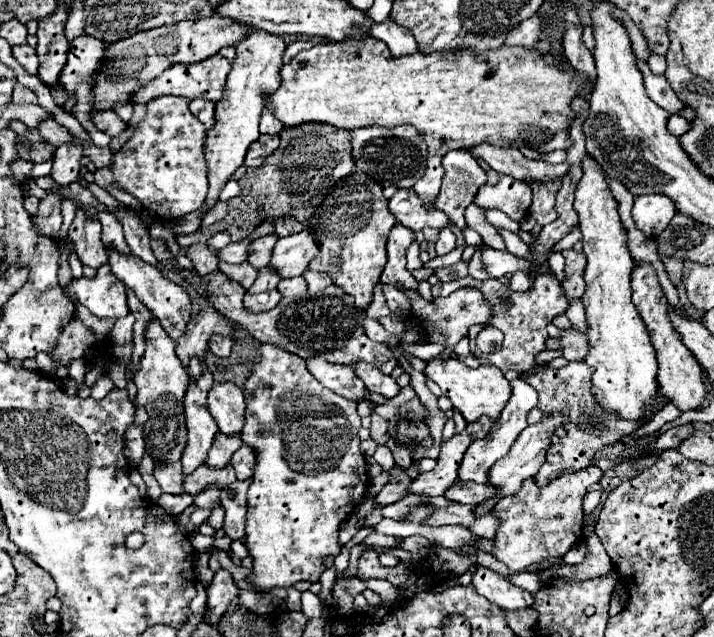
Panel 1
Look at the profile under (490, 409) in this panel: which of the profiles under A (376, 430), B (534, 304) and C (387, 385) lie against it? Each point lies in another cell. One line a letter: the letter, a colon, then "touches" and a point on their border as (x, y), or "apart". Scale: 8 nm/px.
A: apart
B: touches (497, 367)
C: apart

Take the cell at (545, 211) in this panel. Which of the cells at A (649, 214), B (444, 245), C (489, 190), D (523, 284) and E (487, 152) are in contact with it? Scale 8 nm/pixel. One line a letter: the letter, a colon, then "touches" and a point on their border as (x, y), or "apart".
A: apart
B: apart
C: touches (531, 198)
D: apart
E: touches (545, 182)

